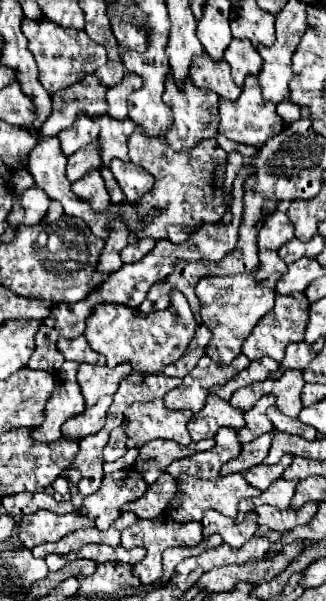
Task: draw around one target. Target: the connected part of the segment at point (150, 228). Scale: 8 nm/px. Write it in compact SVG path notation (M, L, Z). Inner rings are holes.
M133 131L129 137L129 159L145 167L155 177L153 189L147 195L143 195L139 201L135 201L139 217L143 219L151 209L161 209L161 213L153 217L153 223L141 223L143 227L135 231L135 239L149 237L159 241L159 239L167 239L169 225L199 227L203 223L221 221L227 207L223 199L227 153L219 147L215 137L205 139L205 143L199 143L197 147L185 153L177 153L165 143L165 137L149 139L143 131Z

